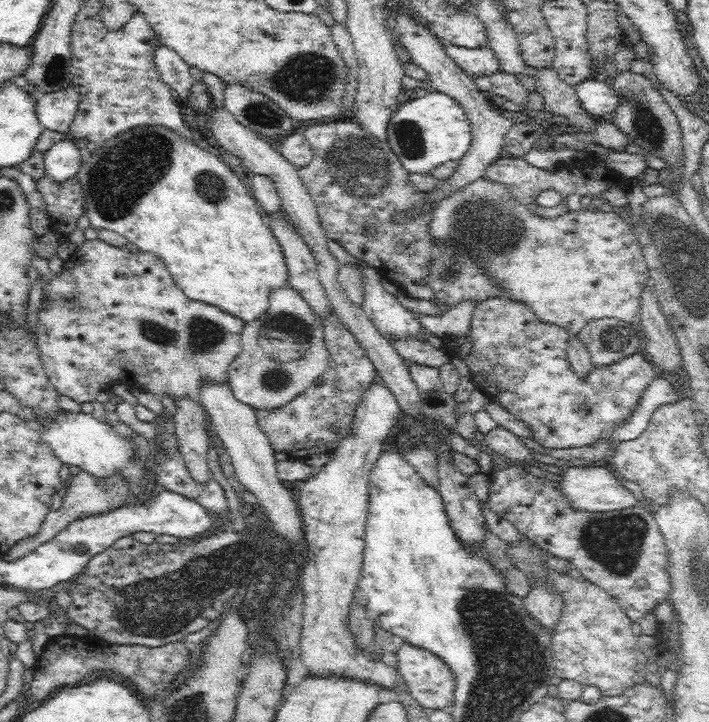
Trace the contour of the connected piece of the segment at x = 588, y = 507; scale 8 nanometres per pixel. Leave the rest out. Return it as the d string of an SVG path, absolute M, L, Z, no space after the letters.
M570 466L564 467L563 479L558 483L562 495L570 501L574 509L588 512L608 512L633 508L639 504L632 492L626 489L620 481L618 475L612 473L608 468L602 466Z

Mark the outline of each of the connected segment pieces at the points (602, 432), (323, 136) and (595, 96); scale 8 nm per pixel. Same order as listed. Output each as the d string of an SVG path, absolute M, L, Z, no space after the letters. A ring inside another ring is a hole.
M490 297L476 303L468 336L456 336L449 354L469 366L470 378L476 388L508 409L516 419L526 423L532 439L544 448L574 448L610 439L613 432L632 414L642 393L658 371L643 351L623 360L595 366L586 378L580 378L567 357L568 332L549 322L542 322L532 307L512 298Z
M330 122L330 124L314 124L310 126L308 132L308 140L310 147L313 151L312 160L303 167L298 167L298 175L302 179L302 183L308 187L308 193L310 198L314 199L314 205L317 207L320 223L324 227L324 233L332 240L337 241L341 246L345 248L354 258L359 258L363 263L367 263L369 266L376 268L379 274L386 278L388 281L395 281L400 287L402 294L404 293L408 297L421 298L433 300L433 292L431 288L428 288L425 283L425 278L428 276L428 265L431 263L435 253L434 240L432 235L428 231L428 226L432 223L432 209L422 211L421 204L429 203L433 199L433 193L420 192L416 190L411 182L408 182L408 171L402 166L398 156L392 151L392 148L388 142L384 143L374 139L370 136L359 124L354 122ZM370 225L374 227L374 235L366 235L362 231L362 226Z
M601 76L582 81L574 88L580 105L593 117L610 117L624 103L620 95Z

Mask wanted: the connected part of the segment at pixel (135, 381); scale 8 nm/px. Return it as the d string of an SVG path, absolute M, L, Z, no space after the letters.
M100 239L86 240L76 254L64 261L64 270L61 275L50 274L50 280L48 280L48 284L43 285L43 289L43 298L37 312L38 321L33 332L40 351L40 359L42 359L49 381L56 387L59 394L69 396L78 403L96 401L97 396L102 391L113 390L114 384L120 382L136 386L144 389L144 391L150 391L160 399L164 395L172 398L186 396L196 399L204 383L223 383L228 381L229 366L238 358L242 350L241 334L245 322L226 311L222 311L220 307L201 300L192 300L189 296L186 296L184 291L178 288L178 284L172 278L165 262L143 250L132 252L126 247L118 248L104 243Z

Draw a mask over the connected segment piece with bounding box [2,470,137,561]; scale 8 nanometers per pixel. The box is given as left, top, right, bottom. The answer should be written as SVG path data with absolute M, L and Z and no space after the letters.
M82 470L76 475L73 475L73 478L70 479L70 486L65 493L62 506L58 510L48 511L44 522L42 522L42 526L40 526L40 530L38 530L38 534L26 536L26 538L18 540L12 548L8 548L8 552L6 552L6 555L2 556L2 558L4 561L20 560L20 558L24 558L26 554L37 549L41 544L52 540L52 538L54 538L58 532L64 530L70 522L80 520L80 518L87 516L101 515L102 513L120 508L123 505L136 502L134 495L130 495L130 483L128 483L120 473L106 477L105 481L100 481L92 476L92 473Z

